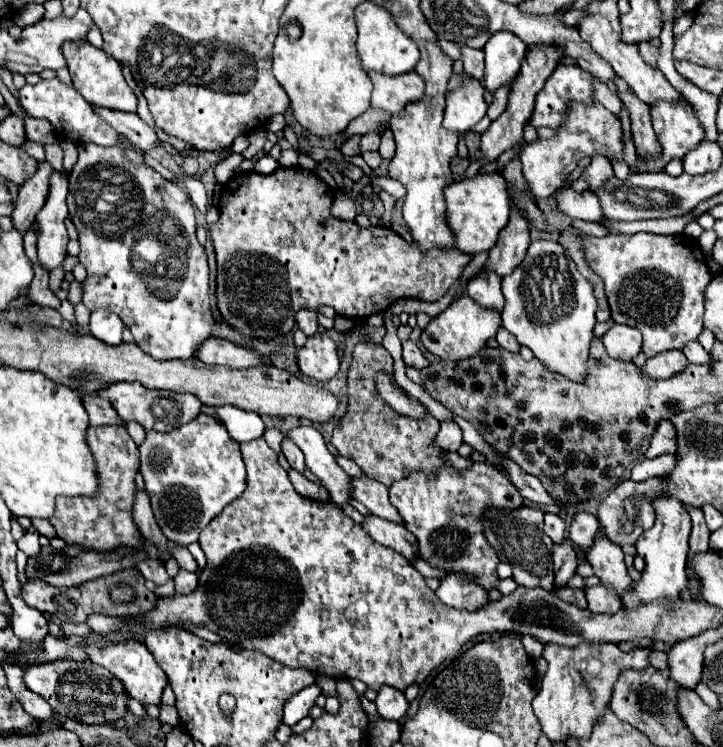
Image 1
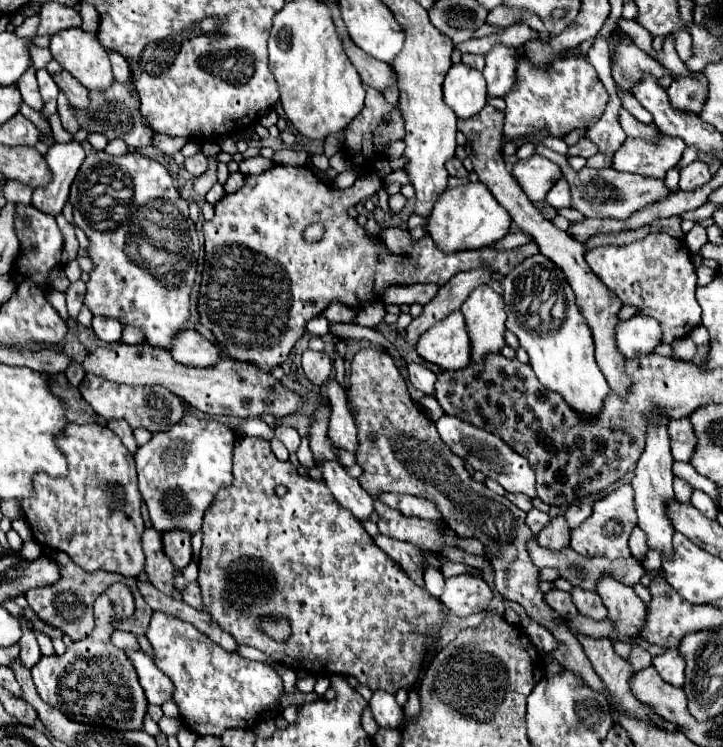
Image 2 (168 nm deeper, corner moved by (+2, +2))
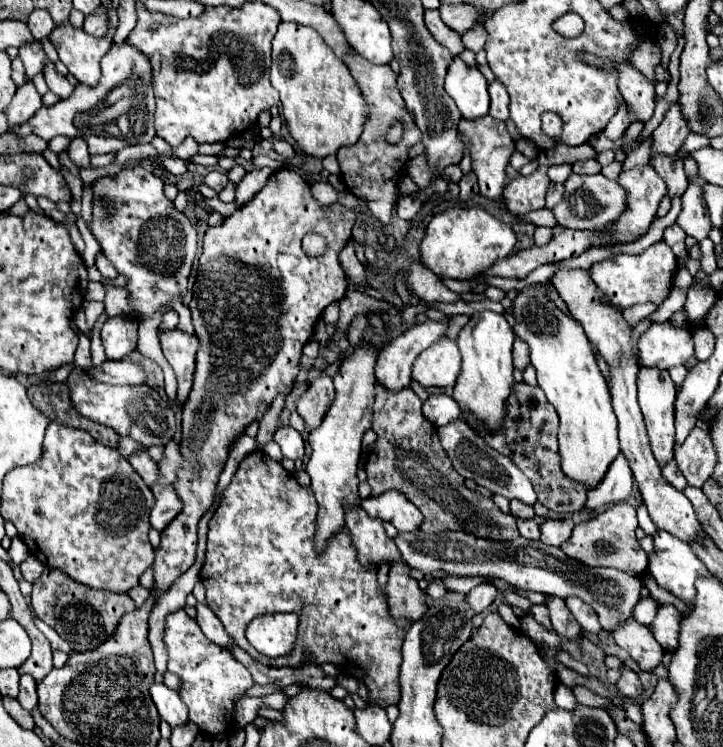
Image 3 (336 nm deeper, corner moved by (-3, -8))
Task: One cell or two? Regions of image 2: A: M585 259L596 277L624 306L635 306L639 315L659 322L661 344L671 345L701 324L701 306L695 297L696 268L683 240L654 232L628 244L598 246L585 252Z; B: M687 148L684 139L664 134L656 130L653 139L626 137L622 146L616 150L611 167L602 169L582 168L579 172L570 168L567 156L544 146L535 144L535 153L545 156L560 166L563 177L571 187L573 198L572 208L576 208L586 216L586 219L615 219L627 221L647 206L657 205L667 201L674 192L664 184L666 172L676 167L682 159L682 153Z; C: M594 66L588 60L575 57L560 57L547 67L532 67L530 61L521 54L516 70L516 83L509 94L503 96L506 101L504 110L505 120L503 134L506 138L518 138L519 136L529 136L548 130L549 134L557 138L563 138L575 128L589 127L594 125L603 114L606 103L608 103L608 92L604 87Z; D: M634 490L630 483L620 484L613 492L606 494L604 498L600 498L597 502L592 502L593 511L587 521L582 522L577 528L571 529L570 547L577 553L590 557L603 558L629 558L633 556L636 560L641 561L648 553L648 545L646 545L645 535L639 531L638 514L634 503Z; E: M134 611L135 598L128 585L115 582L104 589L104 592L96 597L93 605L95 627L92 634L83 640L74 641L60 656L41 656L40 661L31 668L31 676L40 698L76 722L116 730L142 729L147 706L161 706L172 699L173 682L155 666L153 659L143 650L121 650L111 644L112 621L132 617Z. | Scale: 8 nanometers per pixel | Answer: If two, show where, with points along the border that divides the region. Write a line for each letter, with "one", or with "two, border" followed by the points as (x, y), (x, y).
A: one
B: two, border (611, 167), (622, 171), (652, 175), (662, 179)
C: one
D: two, border (637, 527), (628, 537), (628, 549), (631, 554)
E: two, border (123, 650), (135, 670), (138, 683), (143, 690), (148, 704)

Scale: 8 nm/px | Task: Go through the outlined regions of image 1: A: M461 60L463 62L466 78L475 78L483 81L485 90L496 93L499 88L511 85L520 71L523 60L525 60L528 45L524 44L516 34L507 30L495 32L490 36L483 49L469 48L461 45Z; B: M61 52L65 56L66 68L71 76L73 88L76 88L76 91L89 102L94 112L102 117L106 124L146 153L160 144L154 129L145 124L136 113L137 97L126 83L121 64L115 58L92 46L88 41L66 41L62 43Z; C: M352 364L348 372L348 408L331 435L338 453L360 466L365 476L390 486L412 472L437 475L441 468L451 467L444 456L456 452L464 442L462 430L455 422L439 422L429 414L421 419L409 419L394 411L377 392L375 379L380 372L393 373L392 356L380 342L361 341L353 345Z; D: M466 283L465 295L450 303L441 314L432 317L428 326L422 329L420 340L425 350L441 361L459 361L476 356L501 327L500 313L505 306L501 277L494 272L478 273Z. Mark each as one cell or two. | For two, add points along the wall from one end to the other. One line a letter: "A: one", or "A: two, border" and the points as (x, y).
A: two, border (483, 49), (484, 65), (483, 80)
B: two, border (92, 106), (94, 104), (109, 109), (135, 113)
C: two, border (441, 423), (434, 441), (446, 451)
D: two, border (465, 295), (471, 297), (481, 306), (499, 313)

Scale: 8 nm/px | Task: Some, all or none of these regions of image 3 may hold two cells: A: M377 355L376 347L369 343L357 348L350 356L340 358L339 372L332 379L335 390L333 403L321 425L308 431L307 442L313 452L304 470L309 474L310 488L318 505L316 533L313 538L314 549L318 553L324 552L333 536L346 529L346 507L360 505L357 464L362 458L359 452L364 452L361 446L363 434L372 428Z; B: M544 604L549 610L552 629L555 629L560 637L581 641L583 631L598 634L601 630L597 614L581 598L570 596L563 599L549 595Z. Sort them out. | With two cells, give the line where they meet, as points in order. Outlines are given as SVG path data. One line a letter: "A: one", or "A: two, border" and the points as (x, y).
A: one
B: two, border (565, 599), (565, 606), (580, 625), (582, 631)

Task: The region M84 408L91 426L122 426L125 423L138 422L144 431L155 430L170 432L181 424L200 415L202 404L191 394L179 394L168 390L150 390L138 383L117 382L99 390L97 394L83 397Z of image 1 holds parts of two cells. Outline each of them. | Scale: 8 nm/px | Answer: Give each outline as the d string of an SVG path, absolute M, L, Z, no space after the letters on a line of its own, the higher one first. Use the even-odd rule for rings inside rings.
M117 382L105 386L97 393L105 398L118 412L124 423L138 422L144 431L155 430L158 432L170 432L181 424L187 424L190 420L200 415L202 404L191 394L179 394L168 390L150 390L138 383Z
M88 394L83 397L83 404L89 416L89 425L125 425L118 412L115 412L115 408L105 398L97 394Z

